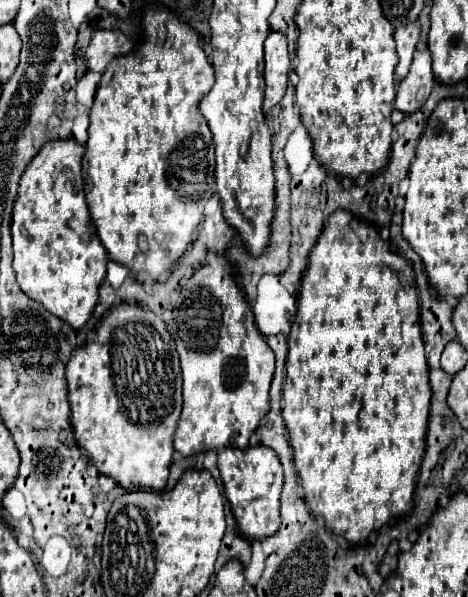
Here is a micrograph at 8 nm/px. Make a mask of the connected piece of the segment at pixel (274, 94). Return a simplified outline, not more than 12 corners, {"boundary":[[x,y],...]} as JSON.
{"boundary":[[281,32],[265,40],[265,100],[269,112],[287,88],[289,50]]}

